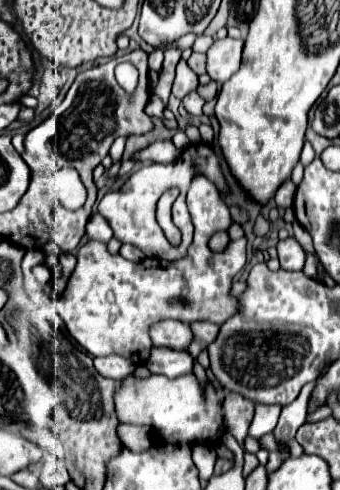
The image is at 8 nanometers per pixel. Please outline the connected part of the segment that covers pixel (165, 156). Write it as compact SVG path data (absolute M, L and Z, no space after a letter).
M163 140L163 142L153 142L151 146L147 146L145 150L137 152L133 158L137 160L151 160L151 162L161 162L161 164L171 164L181 156L181 152L173 146L171 140Z

